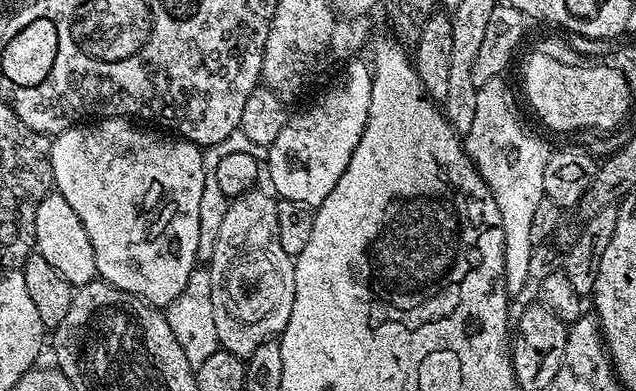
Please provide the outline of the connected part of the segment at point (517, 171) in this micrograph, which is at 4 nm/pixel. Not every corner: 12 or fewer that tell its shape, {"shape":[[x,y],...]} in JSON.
{"shape":[[504,81],[478,88],[464,147],[500,209],[504,288],[528,278],[552,148]]}

